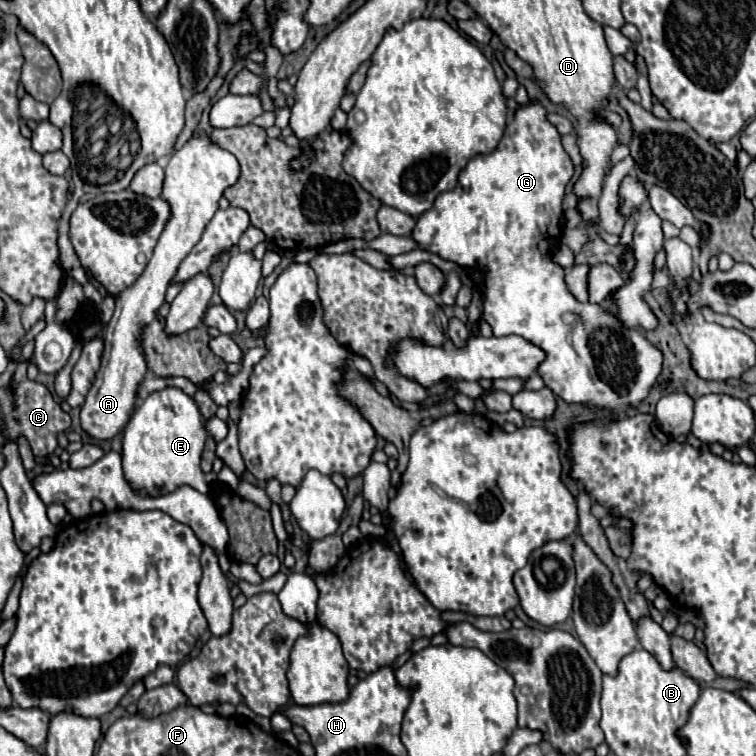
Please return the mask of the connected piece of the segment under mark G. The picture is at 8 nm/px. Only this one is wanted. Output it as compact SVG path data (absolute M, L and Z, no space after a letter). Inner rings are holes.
M531 101L527 105L519 105L517 111L515 111L515 117L511 119L511 123L507 123L507 129L505 129L505 135L501 137L499 145L495 147L495 151L491 153L485 153L485 155L477 155L473 157L467 167L461 171L459 175L459 185L453 189L453 191L445 191L441 193L437 199L435 199L435 205L433 209L425 211L417 223L415 223L415 229L413 229L413 239L415 243L419 245L419 249L423 251L431 251L435 255L439 255L441 259L445 261L453 261L457 263L459 267L463 269L475 269L481 273L481 281L477 283L477 289L483 293L483 321L487 321L493 329L493 335L495 337L507 337L507 335L519 335L523 339L527 339L529 343L537 345L543 353L545 353L545 359L543 363L537 367L537 375L541 375L541 379L545 381L545 385L557 395L561 397L565 403L579 403L583 407L589 407L589 409L607 409L611 413L613 419L619 419L619 417L625 417L625 415L631 415L637 411L637 407L647 399L651 387L655 385L657 377L661 375L661 367L663 367L663 353L645 337L645 333L641 329L631 329L631 327L625 327L619 317L609 311L607 307L603 305L595 305L595 303L581 303L577 301L567 283L565 283L565 269L555 263L551 259L553 251L557 249L559 245L559 239L561 239L561 233L563 233L563 221L561 221L561 215L563 215L563 199L565 199L565 187L567 183L571 181L575 173L575 165L571 161L571 157L567 155L567 151L563 149L561 145L561 135L559 131L553 127L553 123L547 119L547 109L539 103L539 101Z

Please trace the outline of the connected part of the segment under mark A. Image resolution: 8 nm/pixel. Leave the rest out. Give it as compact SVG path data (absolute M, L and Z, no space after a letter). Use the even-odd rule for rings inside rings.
M209 135L191 137L177 153L171 155L165 167L165 183L161 193L161 197L171 207L171 217L157 241L157 247L145 271L131 287L115 297L117 307L105 327L105 351L101 357L101 367L81 409L81 427L91 437L111 439L129 421L129 413L135 405L135 391L147 373L147 363L139 345L139 333L147 323L153 321L157 309L165 303L165 291L179 263L197 245L207 223L219 209L219 199L223 197L225 189L235 185L239 175L241 165L237 157L231 151L213 143Z

